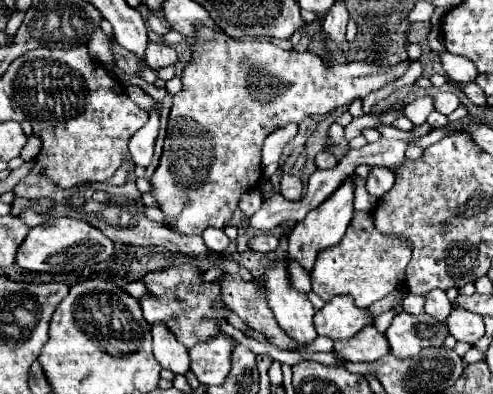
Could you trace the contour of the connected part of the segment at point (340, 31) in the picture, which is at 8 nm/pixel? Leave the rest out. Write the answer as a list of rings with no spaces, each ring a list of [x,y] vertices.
[[[337,2],[329,14],[323,18],[323,32],[331,42],[343,42],[345,40],[345,26],[347,26],[349,14],[343,6],[343,2]]]

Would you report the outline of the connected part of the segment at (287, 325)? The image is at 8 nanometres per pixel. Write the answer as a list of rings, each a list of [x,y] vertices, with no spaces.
[[[285,262],[267,266],[265,288],[269,292],[269,306],[283,332],[293,342],[309,346],[317,338],[317,332],[313,328],[315,308],[305,294],[291,288]]]

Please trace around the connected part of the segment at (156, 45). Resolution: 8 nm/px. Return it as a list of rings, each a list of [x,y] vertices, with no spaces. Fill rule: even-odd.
[[[149,40],[145,48],[145,62],[157,70],[161,66],[169,66],[177,62],[177,52],[173,46],[165,44],[163,40]]]

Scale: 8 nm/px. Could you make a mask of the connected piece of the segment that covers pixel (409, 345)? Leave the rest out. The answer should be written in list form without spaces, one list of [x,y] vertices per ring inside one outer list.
[[[401,312],[393,318],[391,326],[385,332],[389,342],[389,350],[397,358],[411,358],[417,356],[423,348],[439,348],[447,336],[445,324],[435,324],[431,316],[419,314],[411,316]]]

